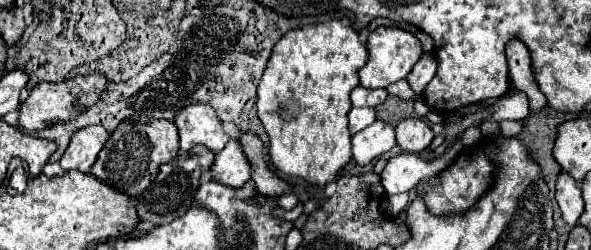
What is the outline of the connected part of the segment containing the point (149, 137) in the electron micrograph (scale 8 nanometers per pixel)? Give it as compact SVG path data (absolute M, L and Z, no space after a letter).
M166 119L154 123L126 123L122 121L118 129L108 137L100 159L94 163L92 175L100 181L136 197L140 195L156 177L162 163L172 161L178 155L178 127Z

